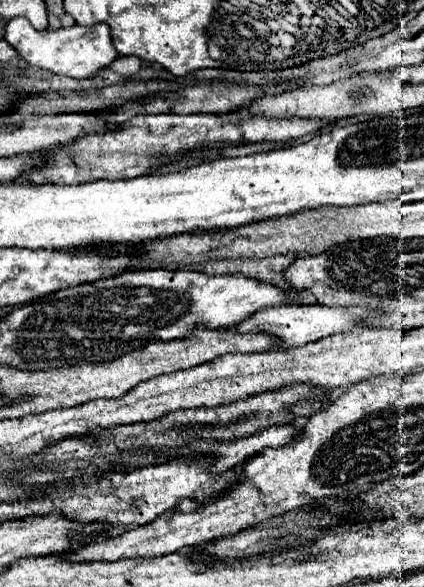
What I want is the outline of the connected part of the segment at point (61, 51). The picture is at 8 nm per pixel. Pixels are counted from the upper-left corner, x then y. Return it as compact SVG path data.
M16 17L6 25L6 37L4 37L18 53L20 57L34 67L66 75L72 79L88 79L96 75L100 69L106 69L114 59L118 59L118 51L112 43L110 27L100 23L92 27L82 27L74 25L72 29L46 29L46 31L36 31L28 19Z

